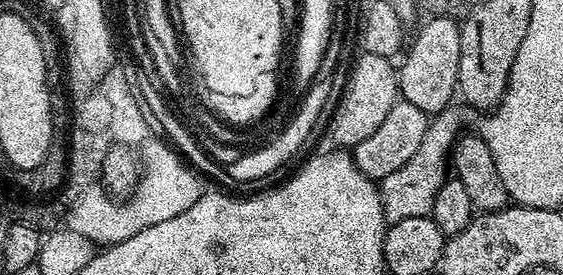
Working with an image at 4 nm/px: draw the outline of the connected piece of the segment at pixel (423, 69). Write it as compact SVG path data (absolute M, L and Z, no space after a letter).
M432 16L424 21L415 36L415 41L412 44L410 41L402 57L403 65L401 63L398 65L399 91L402 99L413 102L417 110L438 114L457 96L461 62L461 28L456 21L450 20L447 16Z

